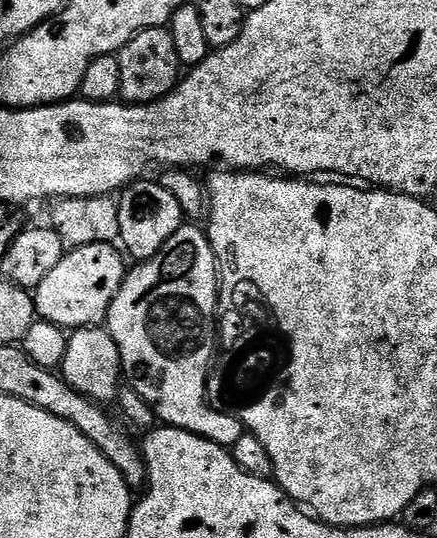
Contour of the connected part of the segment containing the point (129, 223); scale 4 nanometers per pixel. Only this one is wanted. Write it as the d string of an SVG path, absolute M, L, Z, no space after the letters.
M138 179L132 182L121 190L117 202L120 223L119 244L123 252L136 263L156 255L166 243L166 239L170 239L174 231L178 231L186 224L181 204L174 198L173 193L166 191L158 181L148 180Z

